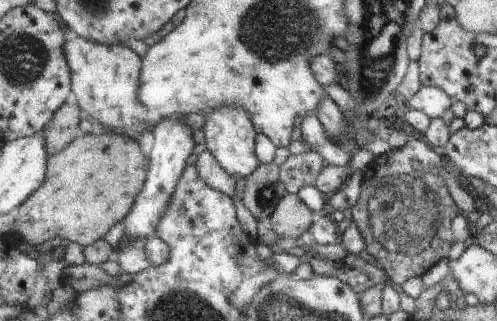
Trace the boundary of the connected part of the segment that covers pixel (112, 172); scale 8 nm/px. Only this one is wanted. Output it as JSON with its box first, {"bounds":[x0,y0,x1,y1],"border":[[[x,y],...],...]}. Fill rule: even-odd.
{"bounds":[16,133,151,245],"border":[[[117,133],[86,134],[71,143],[62,153],[50,157],[44,185],[23,206],[19,207],[16,231],[32,245],[41,245],[54,237],[69,239],[80,245],[92,245],[105,239],[114,225],[124,222],[135,209],[137,199],[147,185],[151,160],[144,155],[144,149],[137,138]]]}

